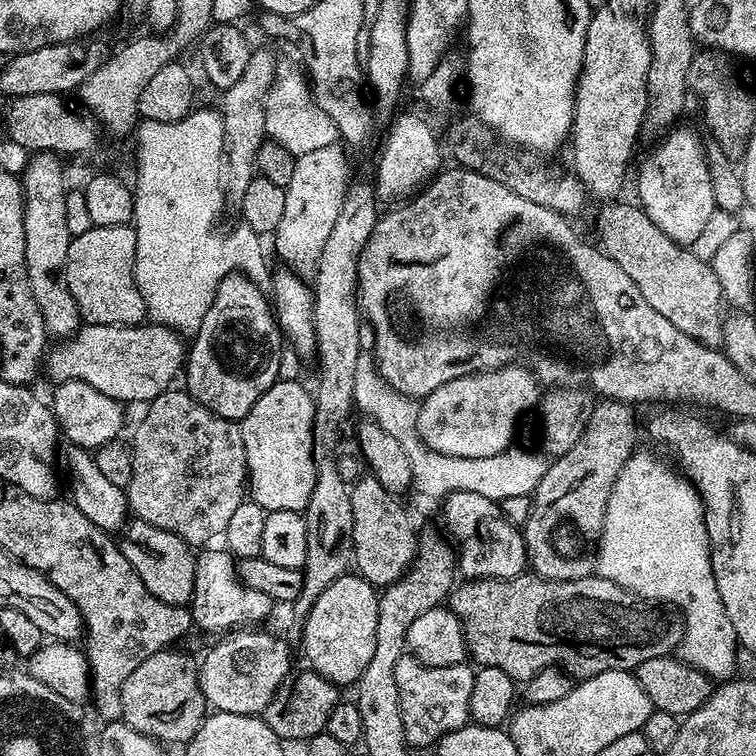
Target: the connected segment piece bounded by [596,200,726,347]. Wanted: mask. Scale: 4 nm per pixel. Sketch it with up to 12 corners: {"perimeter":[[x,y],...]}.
{"perimeter":[[605,201],[599,247],[658,314],[704,345],[723,341],[711,263],[644,209]]}

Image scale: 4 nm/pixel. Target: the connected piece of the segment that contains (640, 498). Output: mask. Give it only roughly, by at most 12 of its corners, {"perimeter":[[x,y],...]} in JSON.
{"perimeter":[[633,451],[596,572],[684,618],[679,659],[735,673],[695,483]]}

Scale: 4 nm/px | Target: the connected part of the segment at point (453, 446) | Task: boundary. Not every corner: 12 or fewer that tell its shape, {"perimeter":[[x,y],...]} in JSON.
{"perimeter":[[519,363],[459,376],[419,401],[438,454],[490,458],[537,407]]}

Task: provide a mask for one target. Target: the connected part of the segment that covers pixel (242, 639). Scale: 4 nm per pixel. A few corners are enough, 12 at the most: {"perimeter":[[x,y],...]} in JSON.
{"perimeter":[[232,630],[201,660],[205,705],[260,716],[292,664],[271,632]]}

